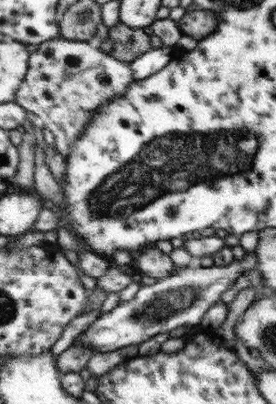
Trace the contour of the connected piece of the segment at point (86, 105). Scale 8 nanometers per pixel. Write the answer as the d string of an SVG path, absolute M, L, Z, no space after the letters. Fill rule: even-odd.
M54 39L41 44L40 49L31 54L31 70L16 101L38 116L41 125L55 135L58 150L68 158L72 154L74 143L88 132L88 126L94 122L101 108L117 96L124 96L131 87L135 81L135 72L131 66L132 63L112 56L95 42Z

